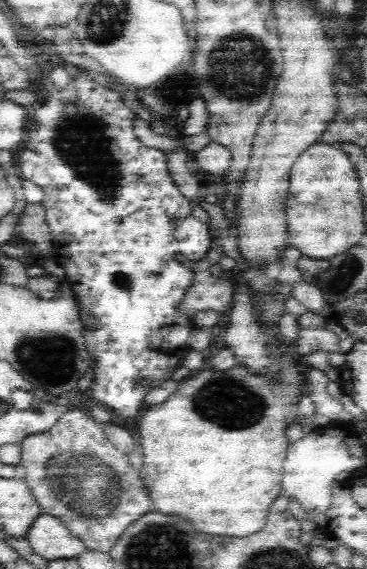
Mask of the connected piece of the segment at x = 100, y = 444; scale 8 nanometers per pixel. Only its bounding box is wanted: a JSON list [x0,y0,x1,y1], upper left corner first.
[19,407,150,552]

